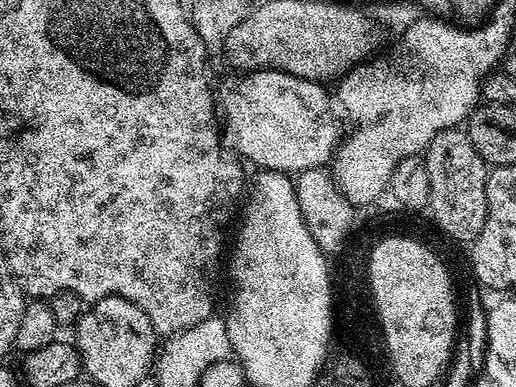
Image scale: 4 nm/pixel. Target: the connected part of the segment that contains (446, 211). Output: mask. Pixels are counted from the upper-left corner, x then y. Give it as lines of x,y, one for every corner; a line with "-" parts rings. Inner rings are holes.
463,129
443,130
430,140
422,155
426,164
426,176
430,176
430,200
427,209
432,210
436,226
448,238
471,244
486,224
486,180
490,169
487,162
474,152
467,133

